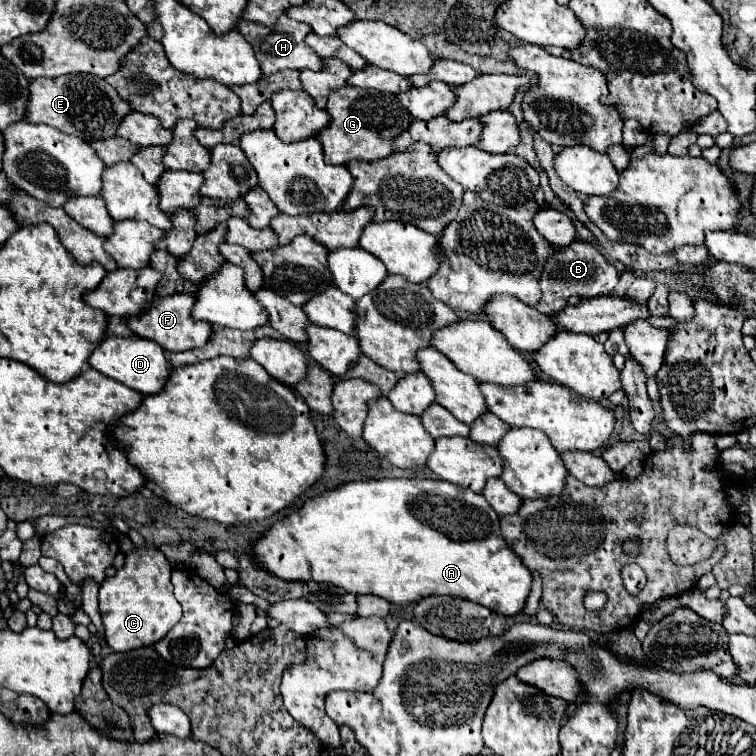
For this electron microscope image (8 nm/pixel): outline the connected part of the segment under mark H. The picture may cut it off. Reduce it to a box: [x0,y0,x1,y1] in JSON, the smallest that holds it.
[236,14,322,76]

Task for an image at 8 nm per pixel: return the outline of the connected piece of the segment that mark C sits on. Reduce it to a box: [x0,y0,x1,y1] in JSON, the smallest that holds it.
[98,548,182,652]

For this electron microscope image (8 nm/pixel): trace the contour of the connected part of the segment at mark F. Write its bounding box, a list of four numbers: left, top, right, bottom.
[128,292,210,352]

